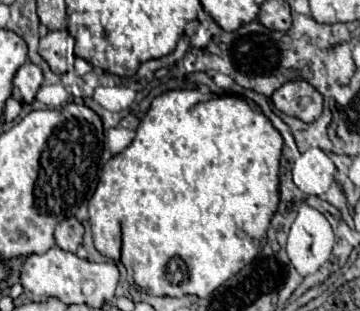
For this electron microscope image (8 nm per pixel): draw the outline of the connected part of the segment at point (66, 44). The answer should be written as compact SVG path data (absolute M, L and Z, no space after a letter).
M54 30L40 38L38 54L48 62L48 66L56 74L64 74L74 67L74 48L75 40L72 35L66 30Z

